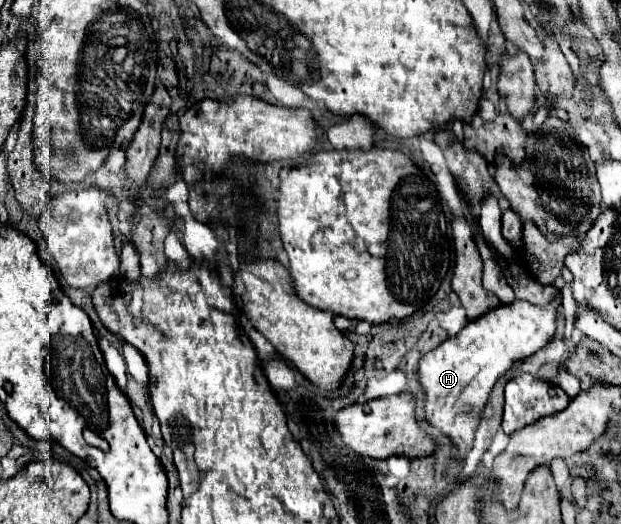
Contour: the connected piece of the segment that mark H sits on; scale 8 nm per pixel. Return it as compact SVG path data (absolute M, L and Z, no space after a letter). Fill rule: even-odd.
M515 299L469 321L457 337L425 353L417 369L417 381L425 393L425 421L439 431L475 431L495 381L515 361L537 353L553 337L557 305L559 299L545 307Z

